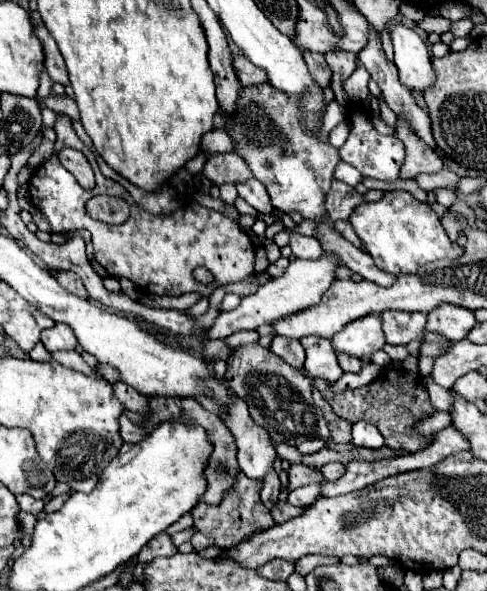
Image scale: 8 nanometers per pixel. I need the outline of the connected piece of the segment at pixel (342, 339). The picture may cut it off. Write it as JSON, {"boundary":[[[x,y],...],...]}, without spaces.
{"boundary":[[[367,314],[357,322],[349,322],[349,326],[337,332],[331,338],[331,342],[339,352],[345,352],[349,356],[363,356],[381,350],[385,344],[381,330],[381,316]]]}

